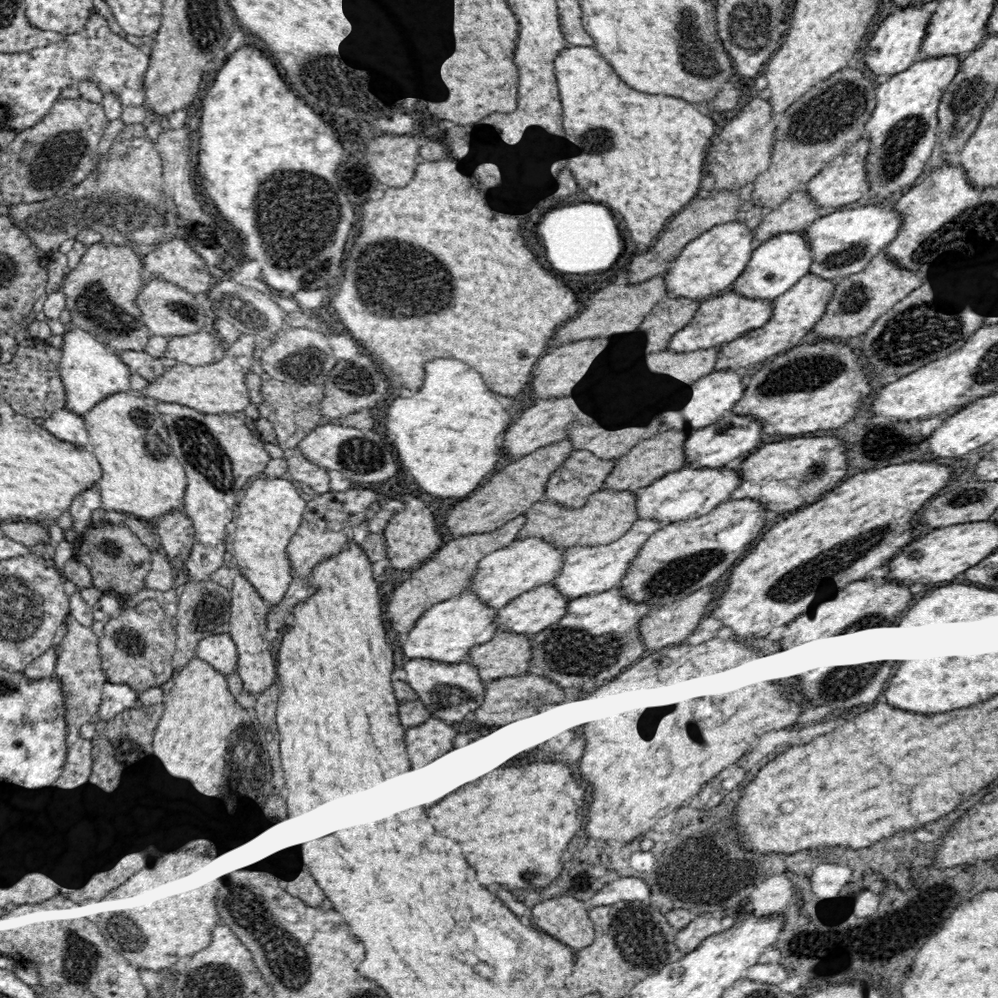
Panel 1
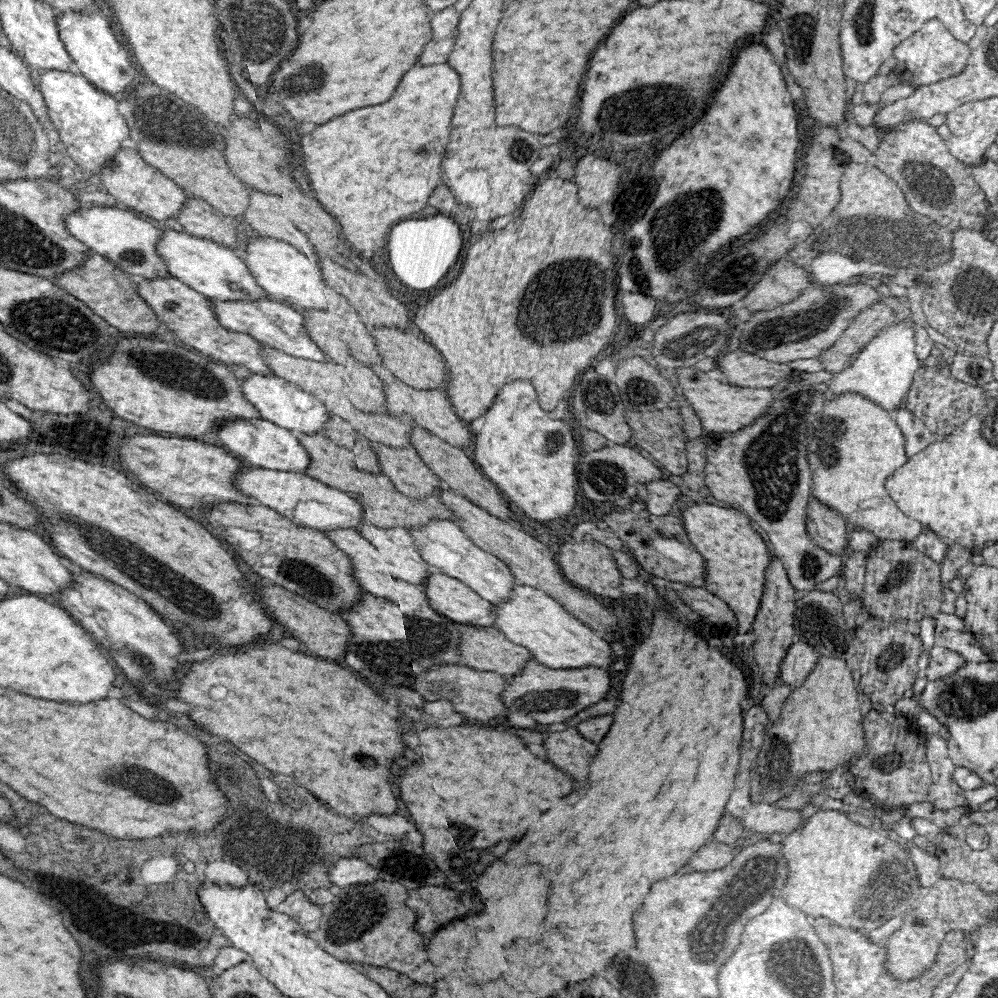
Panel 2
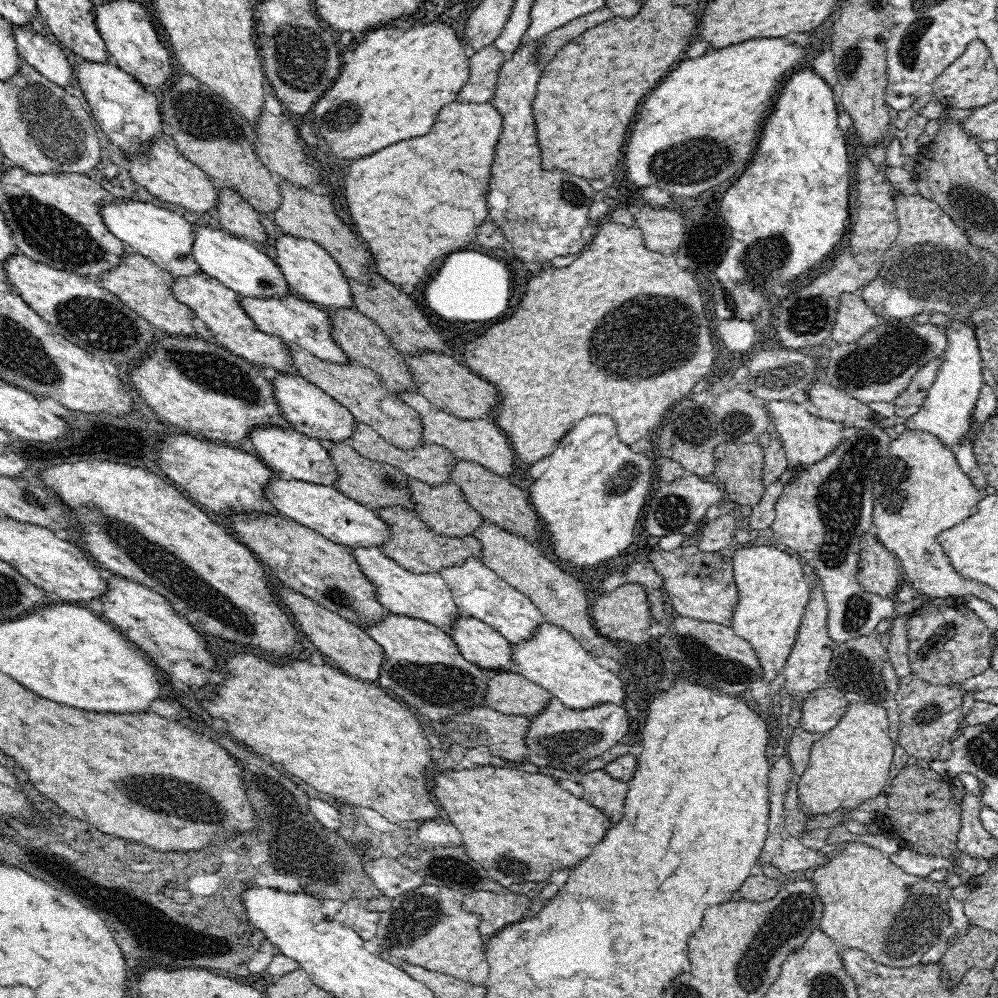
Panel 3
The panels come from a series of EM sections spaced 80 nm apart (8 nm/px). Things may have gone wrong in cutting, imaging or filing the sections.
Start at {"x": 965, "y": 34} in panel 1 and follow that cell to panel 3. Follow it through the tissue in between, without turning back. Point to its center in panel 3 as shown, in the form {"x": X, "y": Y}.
{"x": 66, "y": 7}

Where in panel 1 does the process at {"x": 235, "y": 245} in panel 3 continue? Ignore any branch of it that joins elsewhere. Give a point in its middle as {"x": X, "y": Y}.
{"x": 775, "y": 265}

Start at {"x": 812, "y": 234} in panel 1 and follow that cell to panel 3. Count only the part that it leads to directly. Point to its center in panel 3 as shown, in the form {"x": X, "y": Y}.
{"x": 165, "y": 238}

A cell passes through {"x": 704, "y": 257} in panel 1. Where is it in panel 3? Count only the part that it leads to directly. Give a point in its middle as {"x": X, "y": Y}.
{"x": 309, "y": 271}

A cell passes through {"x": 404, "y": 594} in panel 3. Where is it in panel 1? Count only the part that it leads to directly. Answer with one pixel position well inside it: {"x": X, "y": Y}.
{"x": 590, "y": 568}

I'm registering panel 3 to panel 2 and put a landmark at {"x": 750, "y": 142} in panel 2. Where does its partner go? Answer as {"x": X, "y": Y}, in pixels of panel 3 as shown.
{"x": 808, "y": 181}

